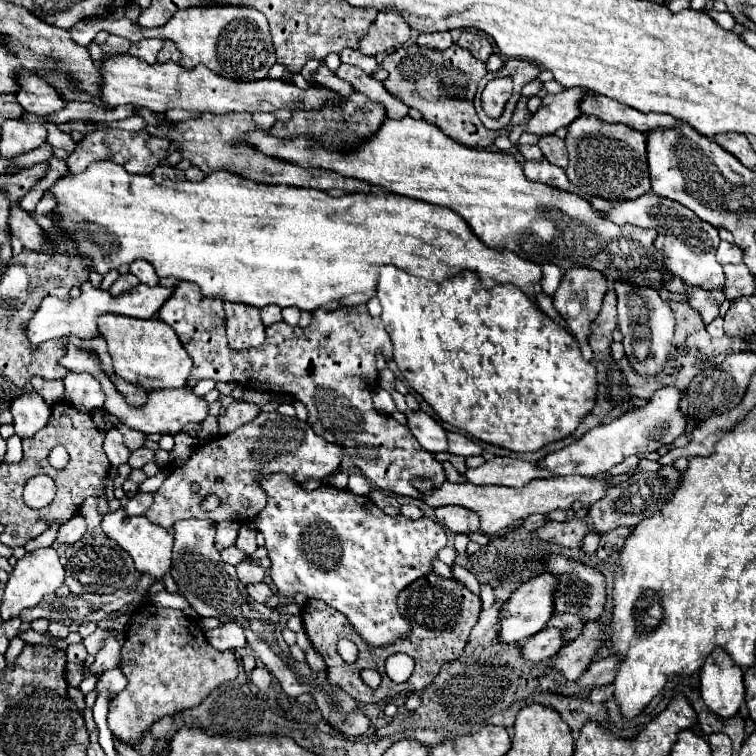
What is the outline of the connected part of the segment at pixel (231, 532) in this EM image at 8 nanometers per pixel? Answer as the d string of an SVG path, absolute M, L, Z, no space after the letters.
M231 520L219 522L217 534L215 534L215 548L223 550L223 548L229 548L231 544L235 544L237 530L239 530L239 522L231 522Z

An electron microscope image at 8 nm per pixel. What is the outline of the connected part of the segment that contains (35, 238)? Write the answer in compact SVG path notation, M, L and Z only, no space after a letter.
M19 204L11 206L11 214L9 214L7 224L9 224L11 236L19 238L25 248L37 250L37 252L41 250L41 246L43 246L43 242L45 242L43 230L39 228L39 224L37 224Z

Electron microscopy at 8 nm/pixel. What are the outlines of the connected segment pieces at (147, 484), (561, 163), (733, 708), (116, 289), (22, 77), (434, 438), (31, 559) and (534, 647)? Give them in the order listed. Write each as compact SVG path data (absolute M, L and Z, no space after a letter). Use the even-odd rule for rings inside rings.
M159 470L153 478L147 478L143 484L141 484L141 492L155 492L155 490L159 490L159 486L163 484L163 480L165 480L165 476L167 476L167 470Z
M547 134L539 140L537 146L543 150L545 158L551 164L555 164L559 168L567 168L567 148L565 148L565 142L561 138L557 138L553 134Z
M715 648L701 666L701 698L723 718L737 714L745 700L743 670L723 648Z
M129 272L129 274L121 274L115 282L113 282L113 286L109 288L109 292L113 294L113 296L117 296L117 294L121 294L121 292L125 292L125 290L131 290L131 288L135 288L139 284L139 280Z
M19 70L19 74L15 74L15 80L19 82L17 102L29 114L47 116L59 112L67 104L65 98L61 98L59 92L49 82L31 74L29 70Z
M409 410L407 412L407 426L411 434L417 438L417 442L431 454L445 452L447 448L447 436L445 430L423 410Z
M39 548L25 554L21 560L17 560L17 564L13 566L13 572L9 574L3 602L1 602L1 618L11 620L19 616L21 610L37 606L43 600L43 596L53 594L63 584L63 580L65 580L65 568L61 566L59 554L55 548Z
M545 628L543 632L531 636L523 644L523 658L531 660L531 662L543 662L547 658L553 658L565 644L567 642L563 638L563 630Z

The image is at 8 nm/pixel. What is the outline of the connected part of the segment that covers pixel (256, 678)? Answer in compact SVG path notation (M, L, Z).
M257 666L253 672L251 672L251 680L257 684L259 690L267 690L271 686L271 674L267 674L265 668Z

